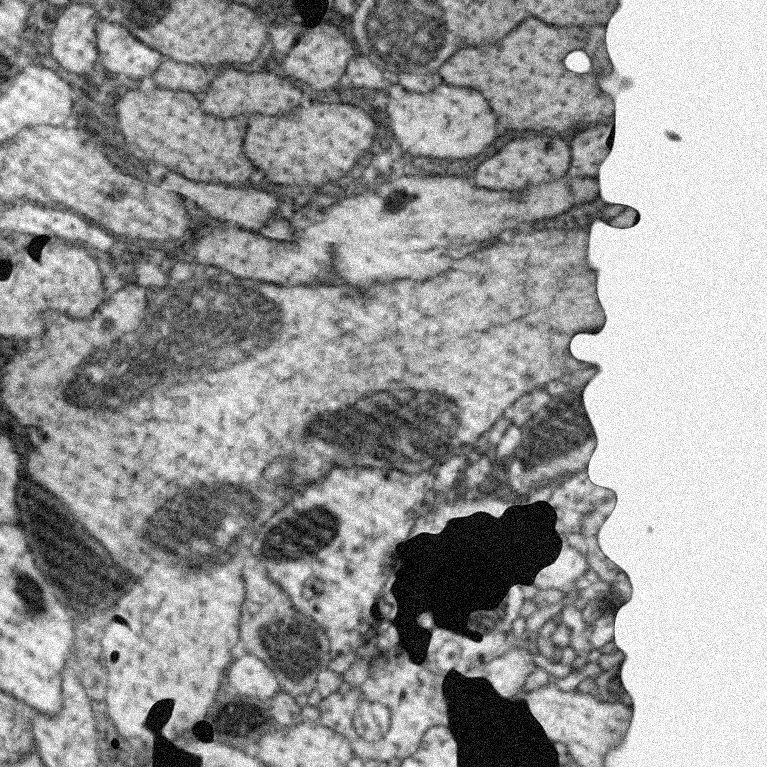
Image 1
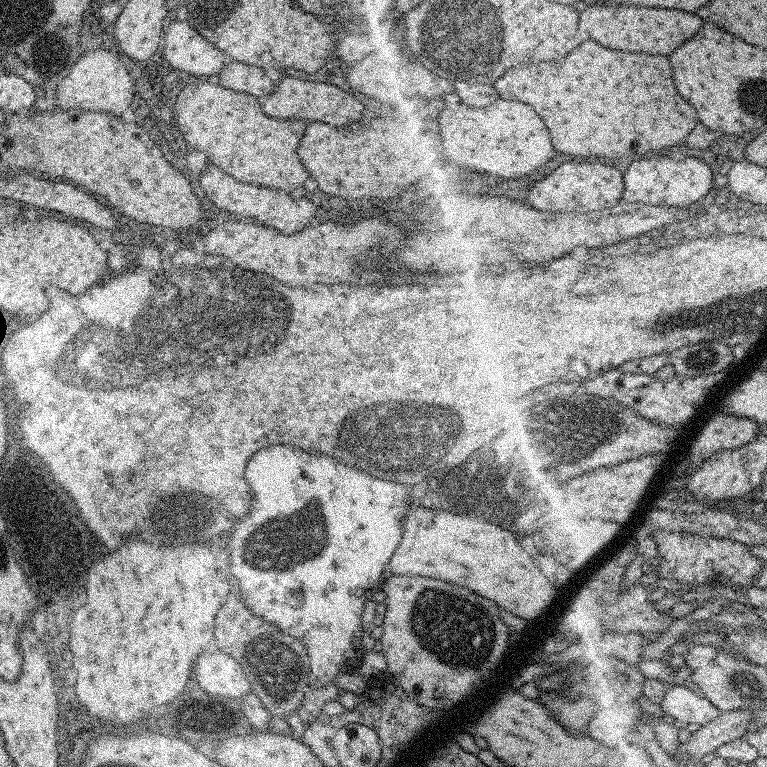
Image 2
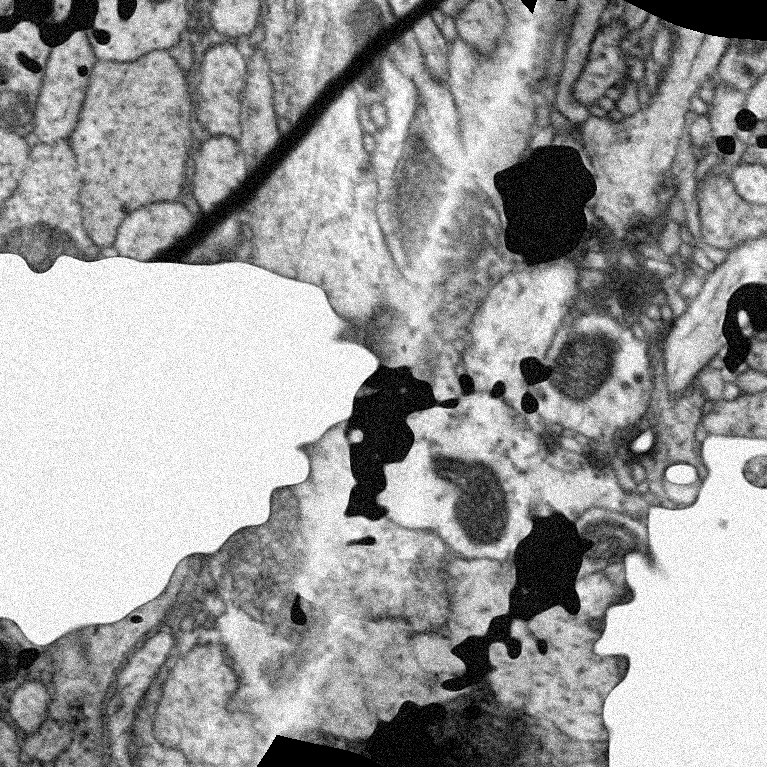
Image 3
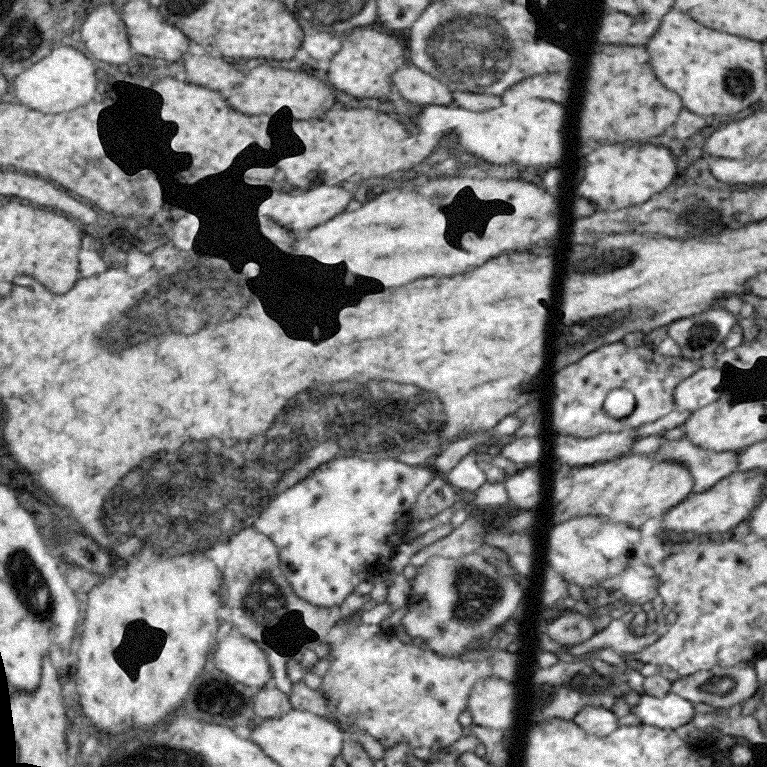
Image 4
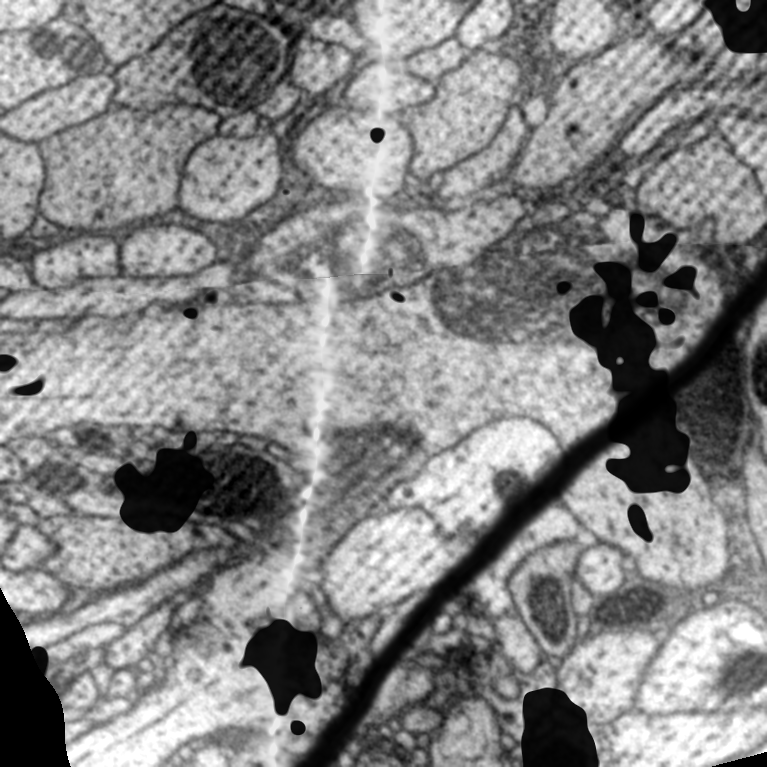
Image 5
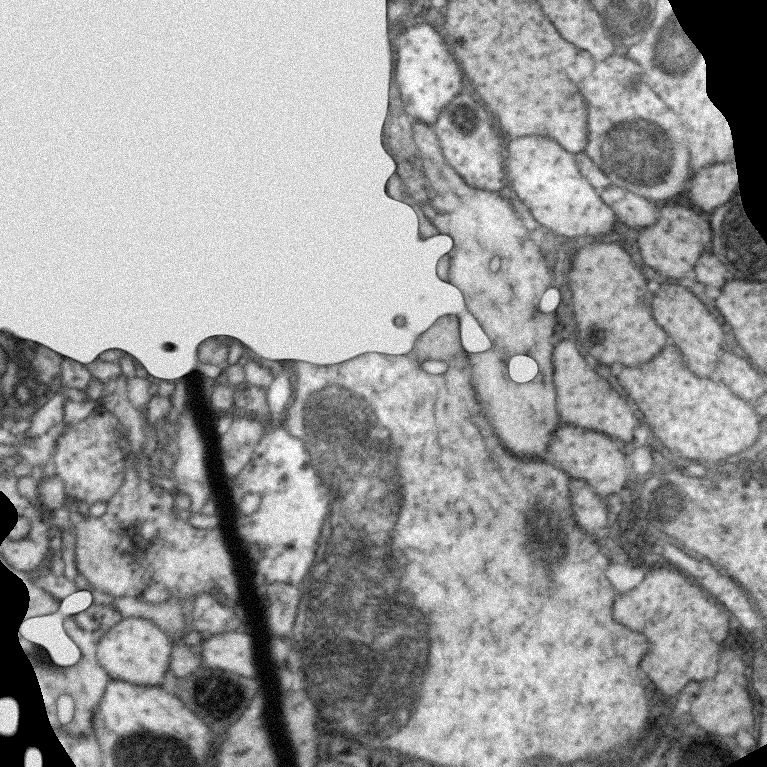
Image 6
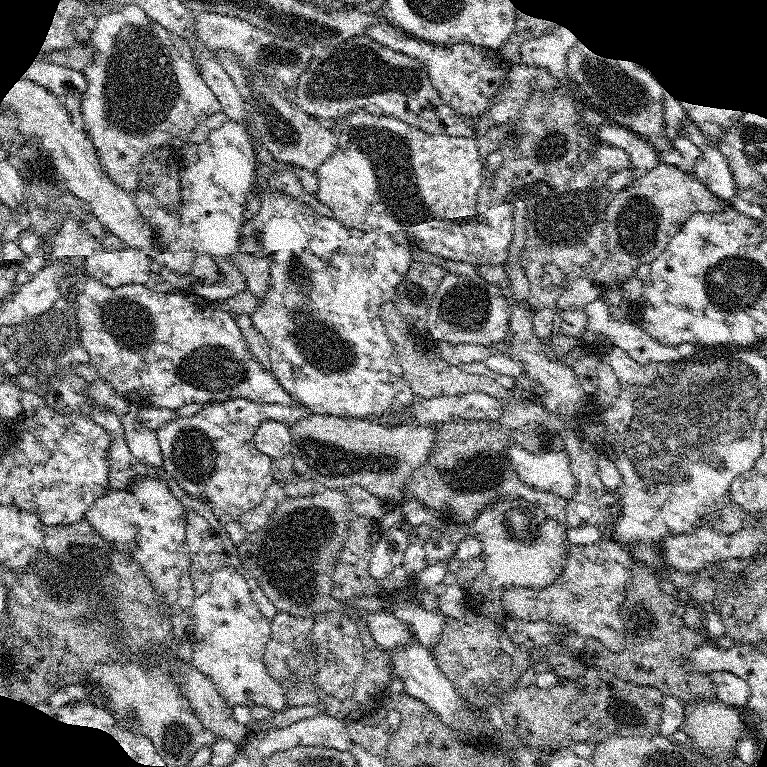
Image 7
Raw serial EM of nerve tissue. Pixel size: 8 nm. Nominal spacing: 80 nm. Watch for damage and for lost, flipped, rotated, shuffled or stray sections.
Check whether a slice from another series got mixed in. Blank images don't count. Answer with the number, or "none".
7

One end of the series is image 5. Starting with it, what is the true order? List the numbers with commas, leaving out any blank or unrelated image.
5, 3, 2, 1, 4, 6

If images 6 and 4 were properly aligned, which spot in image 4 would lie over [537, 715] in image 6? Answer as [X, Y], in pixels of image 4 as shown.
[36, 394]

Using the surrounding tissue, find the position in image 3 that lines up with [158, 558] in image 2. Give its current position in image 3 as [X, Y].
[475, 626]

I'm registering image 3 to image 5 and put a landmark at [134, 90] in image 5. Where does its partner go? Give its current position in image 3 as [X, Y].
[56, 160]

